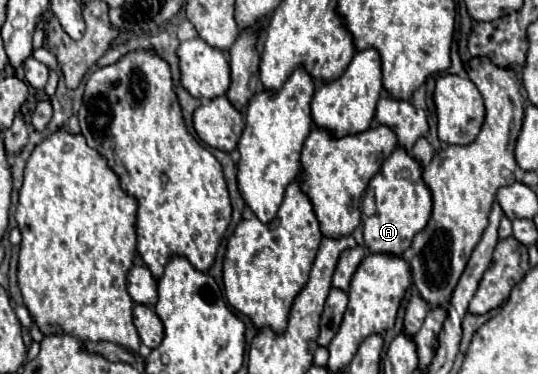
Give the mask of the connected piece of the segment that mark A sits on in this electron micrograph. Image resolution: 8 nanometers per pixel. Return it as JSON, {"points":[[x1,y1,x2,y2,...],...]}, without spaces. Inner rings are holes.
{"points":[[396,149,380,167,380,171,372,177,370,189,374,193,376,213,372,217,362,215,364,221,364,243,370,253,386,253,394,257,402,257,404,251,412,245,416,233,420,233,432,213,432,195,422,179,420,163,404,153,404,149],[402,169,410,171,410,179,402,177]]}

